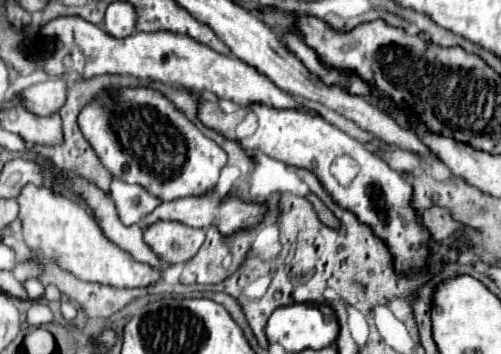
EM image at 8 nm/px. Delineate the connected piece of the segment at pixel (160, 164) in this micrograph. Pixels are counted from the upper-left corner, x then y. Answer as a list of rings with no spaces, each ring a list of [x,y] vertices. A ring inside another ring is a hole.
[[[148,87],[104,89],[80,111],[78,127],[114,177],[142,185],[160,201],[208,193],[226,165],[224,149],[202,135],[160,91]]]

